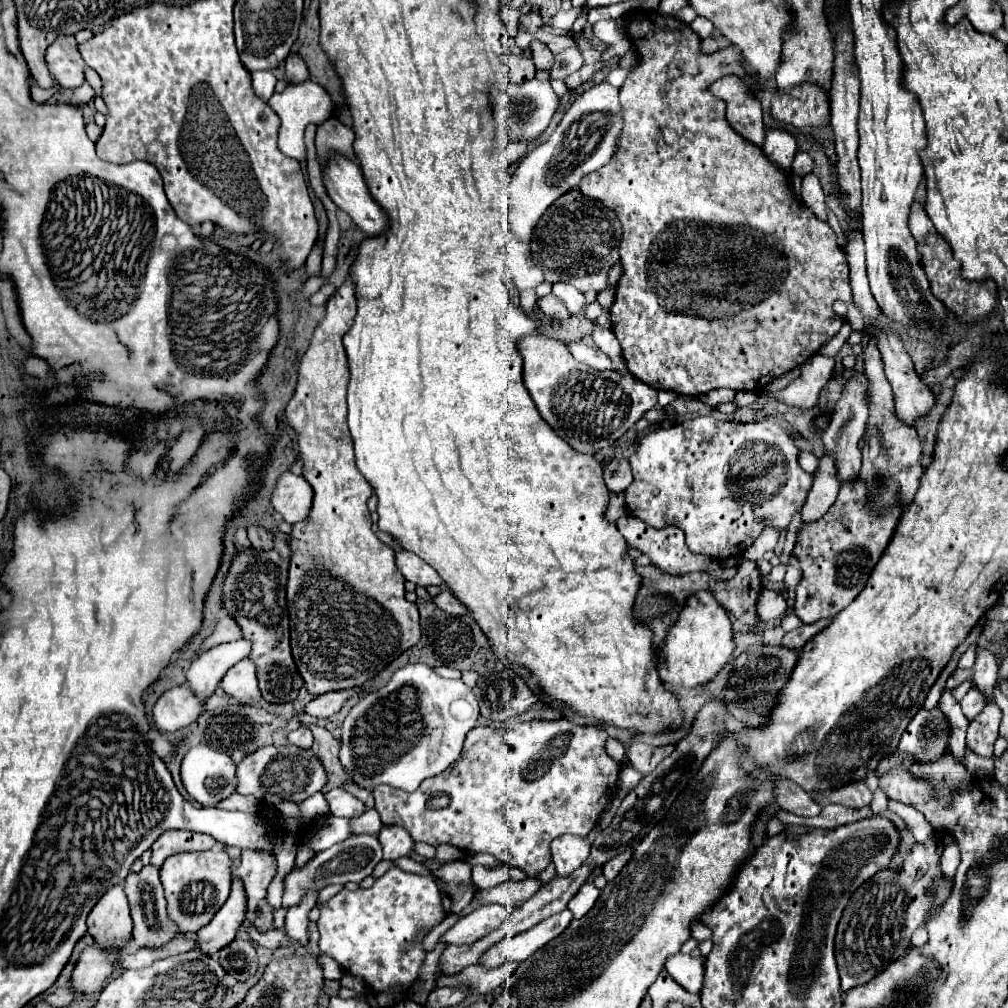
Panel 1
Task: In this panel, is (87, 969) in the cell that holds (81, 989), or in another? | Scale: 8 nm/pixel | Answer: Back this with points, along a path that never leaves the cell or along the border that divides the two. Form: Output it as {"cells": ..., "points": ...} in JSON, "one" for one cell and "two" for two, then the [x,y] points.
{"cells":"one","points":[[88,979]]}

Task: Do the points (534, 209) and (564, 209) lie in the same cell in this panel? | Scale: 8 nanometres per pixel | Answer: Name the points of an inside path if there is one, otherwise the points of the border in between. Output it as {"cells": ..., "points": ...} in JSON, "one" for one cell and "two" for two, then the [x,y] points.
{"cells":"two","points":[[536,264],[531,252],[531,242],[533,234],[535,234],[536,225],[539,224],[544,213],[560,197],[564,196],[564,193],[579,188]]}

